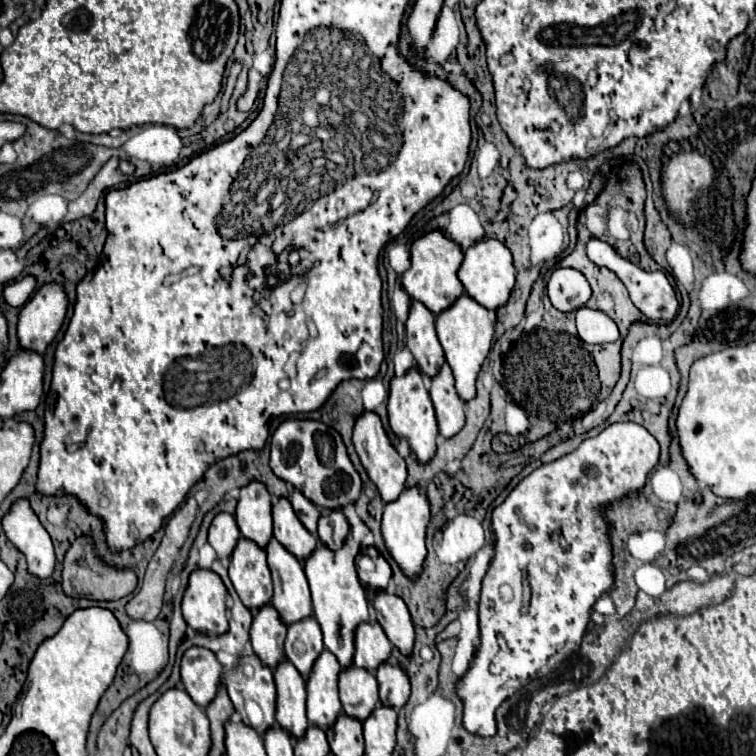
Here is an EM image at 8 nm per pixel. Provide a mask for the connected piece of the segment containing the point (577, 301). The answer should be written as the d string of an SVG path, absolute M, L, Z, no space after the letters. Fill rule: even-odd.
M557 268L547 282L547 294L551 304L563 314L581 308L591 298L587 278L575 268Z

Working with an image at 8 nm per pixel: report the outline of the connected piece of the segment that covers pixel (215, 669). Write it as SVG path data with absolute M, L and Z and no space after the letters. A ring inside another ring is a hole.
M193 646L181 658L181 682L199 706L207 706L215 698L221 672L221 664L207 648Z

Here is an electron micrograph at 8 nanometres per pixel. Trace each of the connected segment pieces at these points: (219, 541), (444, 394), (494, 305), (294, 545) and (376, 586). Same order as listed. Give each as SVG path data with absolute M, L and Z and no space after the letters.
M219 512L209 526L209 544L215 548L219 558L229 558L239 540L239 534L241 532L235 524L235 518L227 512Z
M447 362L435 376L431 376L429 394L435 406L439 432L447 438L455 436L465 424L465 402L459 400L459 394L455 392L455 378L451 376L451 368L447 368Z
M483 238L483 240L475 242L473 246L469 246L465 250L465 260L457 274L465 286L465 292L489 310L501 308L507 302L507 298L513 290L513 284L515 284L515 266L513 266L511 252L497 238Z
M285 496L277 498L273 504L273 536L301 562L317 548L317 538L299 524L289 498Z
M367 548L367 552L371 552L375 556L375 570L373 572L359 570L359 580L369 586L367 592L371 592L371 590L385 590L385 586L389 584L389 578L391 578L391 566L377 550Z

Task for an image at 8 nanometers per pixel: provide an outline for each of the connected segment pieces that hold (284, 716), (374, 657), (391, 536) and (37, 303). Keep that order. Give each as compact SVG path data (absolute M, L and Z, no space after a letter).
M281 660L275 666L273 676L277 686L277 724L289 730L293 738L299 738L309 726L305 716L305 680L295 672L295 666L289 660Z
M363 622L359 628L355 628L355 658L353 662L361 668L367 668L371 672L377 670L381 662L385 662L391 654L391 642L387 640L383 628L375 622Z
M405 488L399 494L399 500L385 504L383 526L381 526L385 544L391 552L391 556L401 566L401 570L411 578L421 572L421 564L423 564L425 554L427 554L427 548L425 548L427 522L429 522L429 498L427 498L423 488Z
M59 282L43 284L19 314L17 334L21 348L43 354L65 320L67 304L67 294Z

